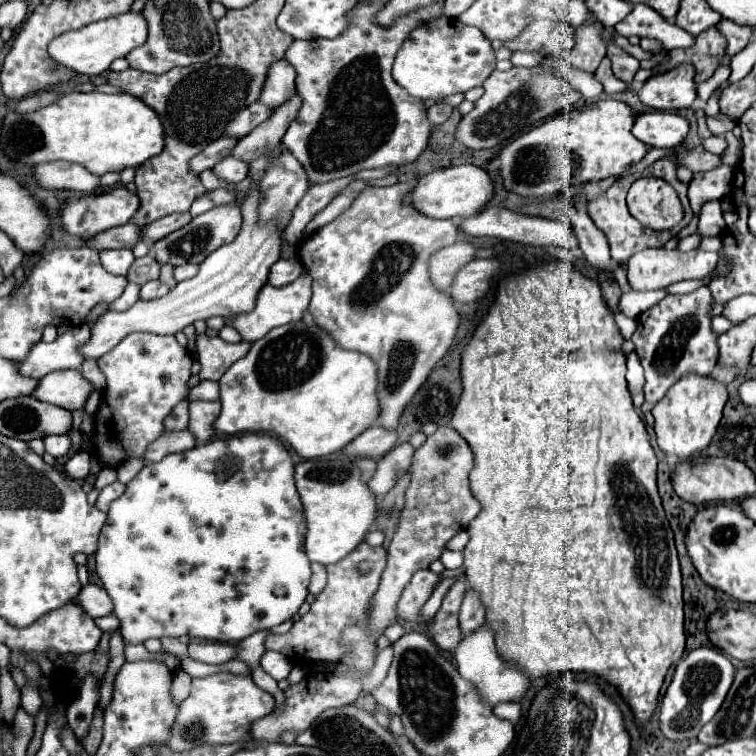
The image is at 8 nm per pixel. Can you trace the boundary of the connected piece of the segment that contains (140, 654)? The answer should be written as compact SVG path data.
M125 643L125 659L127 661L137 661L137 659L157 659L157 661L163 661L165 655L161 653L149 653L143 645L133 645L133 643Z

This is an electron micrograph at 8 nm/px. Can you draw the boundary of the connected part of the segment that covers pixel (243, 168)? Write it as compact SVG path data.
M225 157L223 161L219 161L215 167L213 167L213 173L223 179L225 183L229 183L231 187L235 187L237 183L241 183L245 179L249 171L249 165L247 163L241 163L239 159L233 159L233 157Z

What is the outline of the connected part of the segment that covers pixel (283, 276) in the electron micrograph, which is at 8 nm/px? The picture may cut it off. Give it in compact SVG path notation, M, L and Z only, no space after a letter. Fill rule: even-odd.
M279 259L273 267L271 267L271 273L269 273L269 283L273 287L285 287L289 283L293 283L297 279L297 275L301 275L303 271L303 265L301 261L293 259L293 261L285 261L285 259Z

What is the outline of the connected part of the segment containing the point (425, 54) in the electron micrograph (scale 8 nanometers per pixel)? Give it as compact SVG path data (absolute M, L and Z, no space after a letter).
M441 17L417 27L405 39L393 65L393 79L417 99L441 101L453 93L465 93L481 85L495 69L491 41L477 27L463 25L459 19Z

